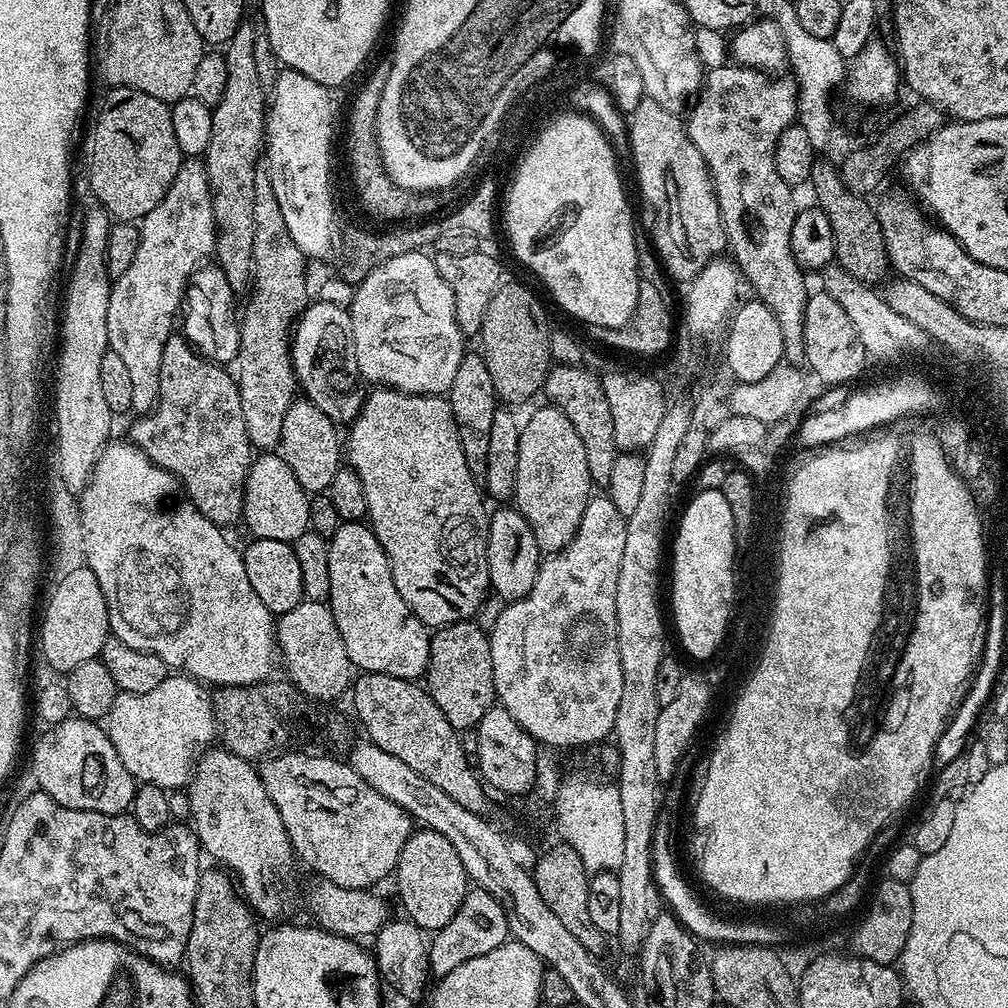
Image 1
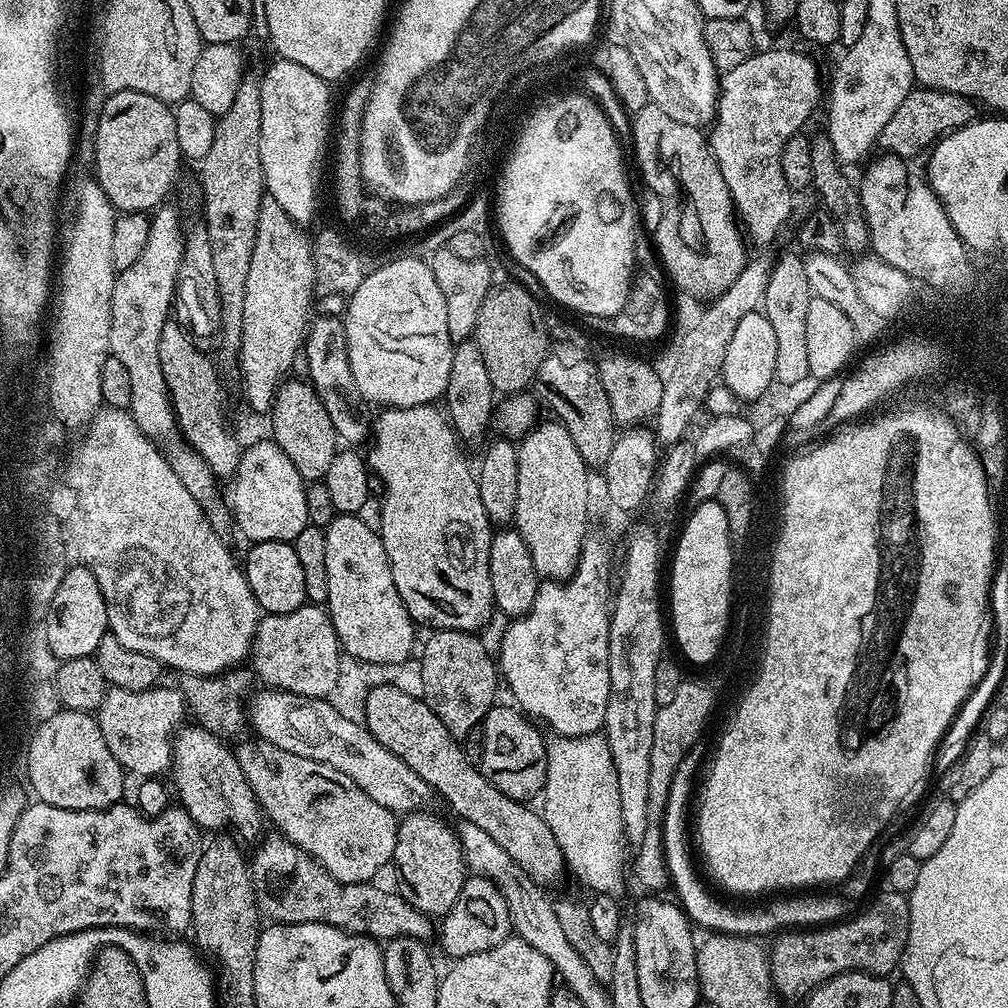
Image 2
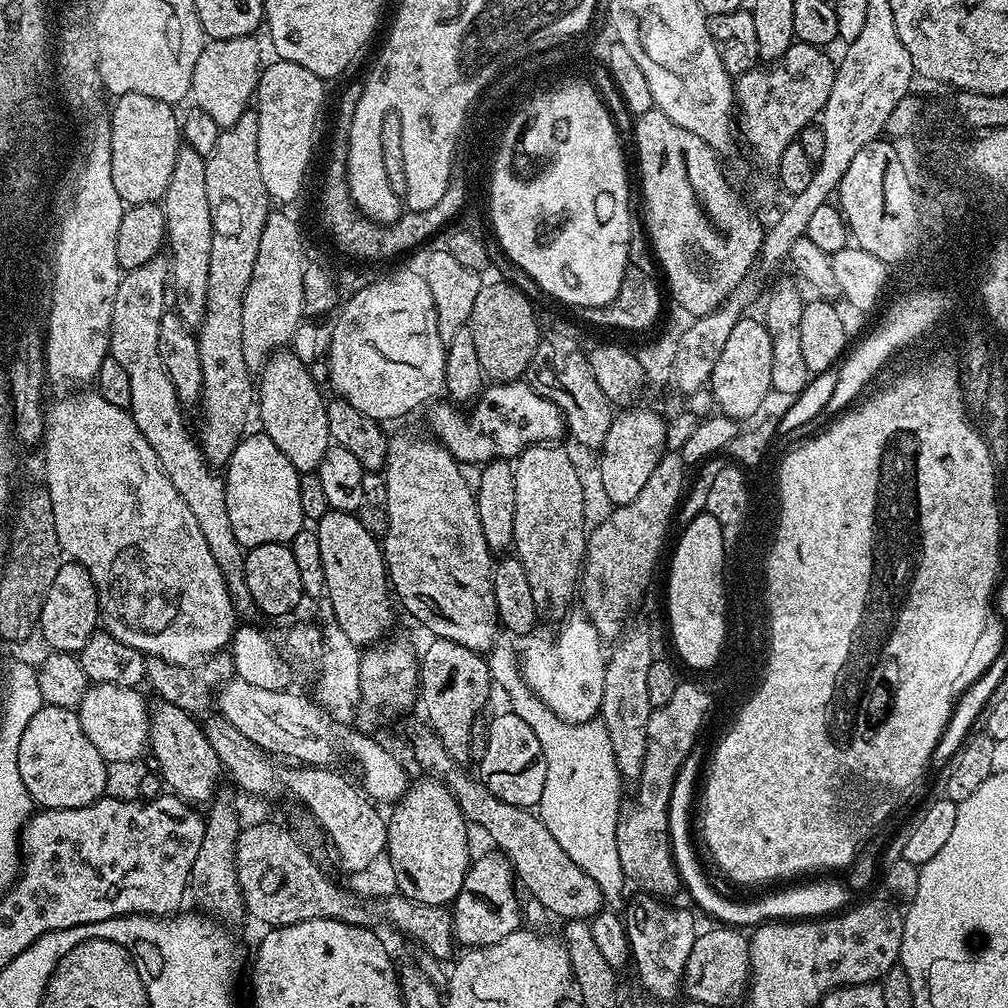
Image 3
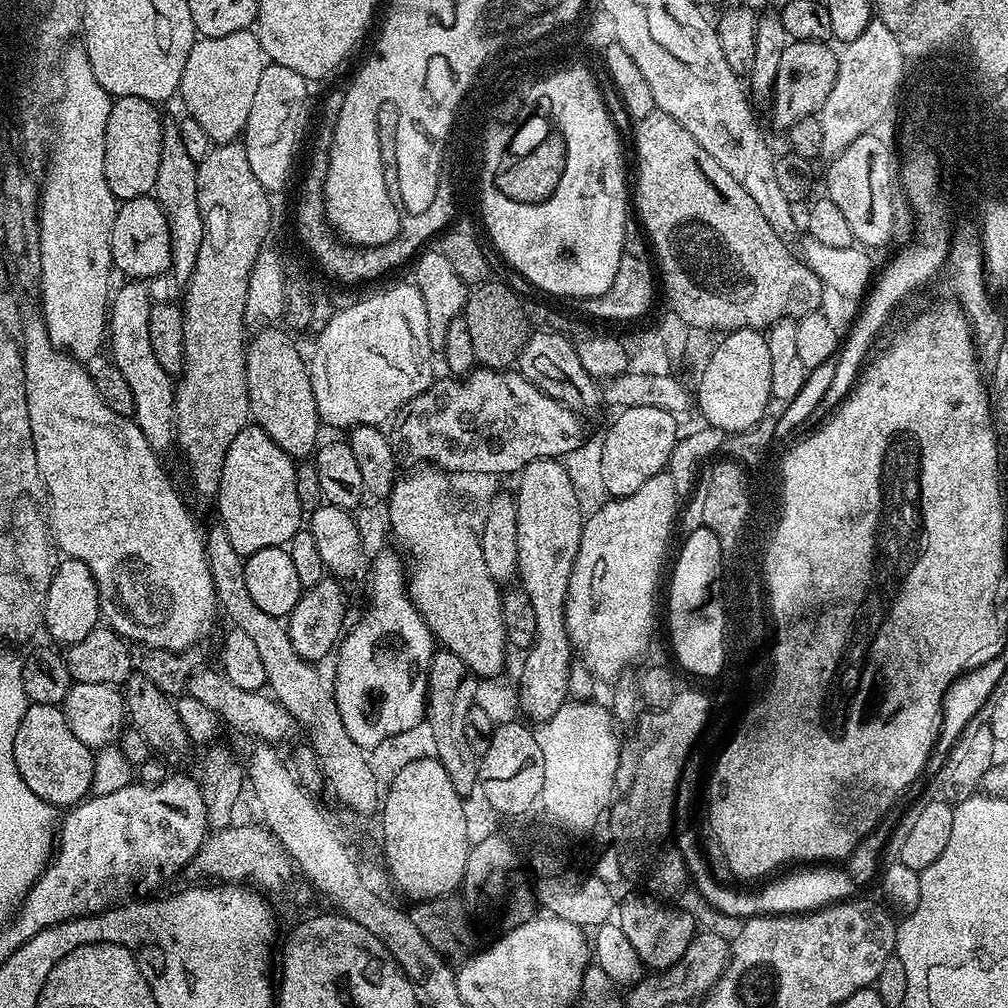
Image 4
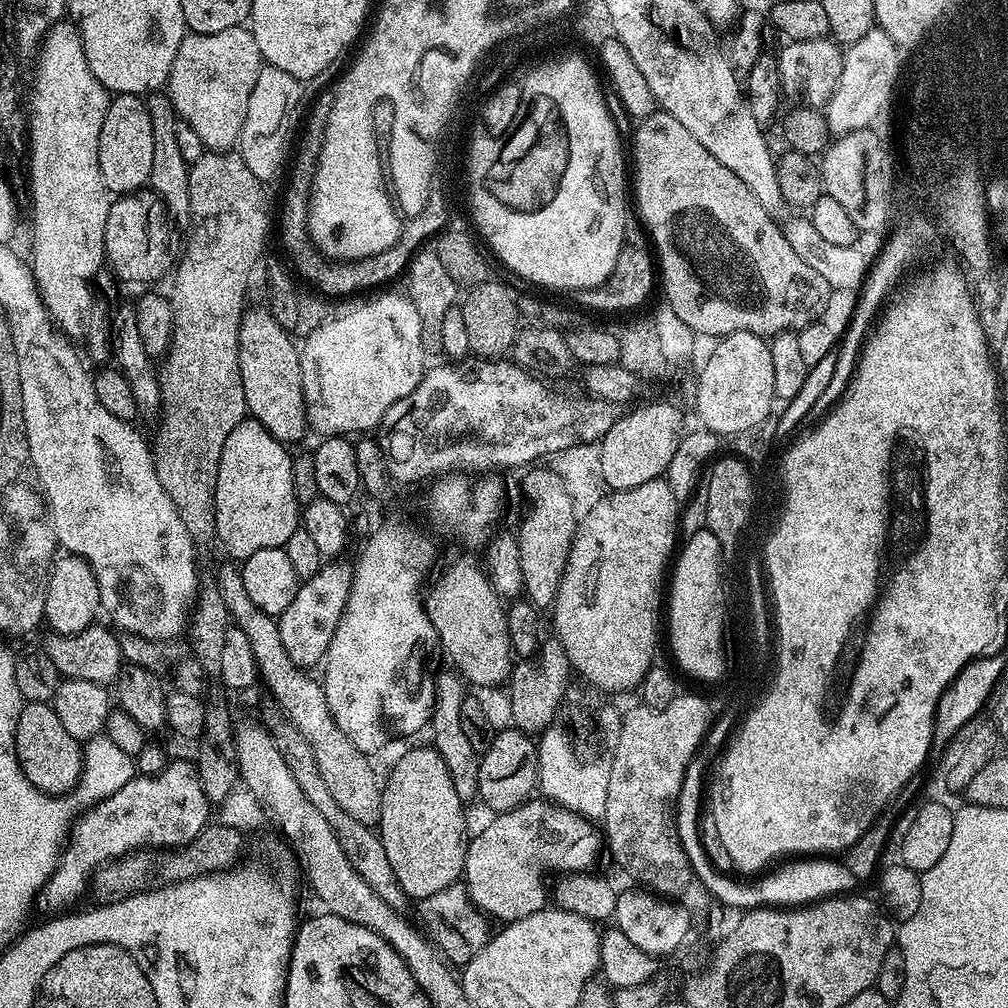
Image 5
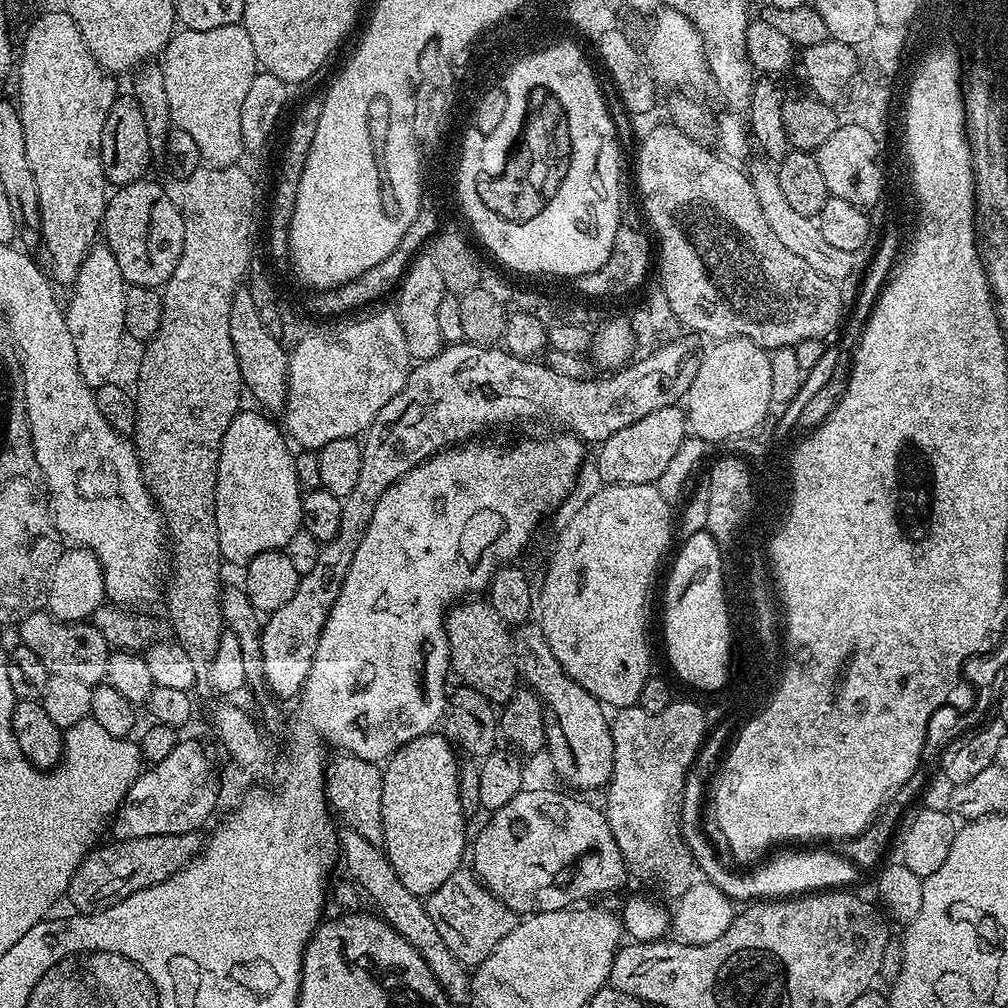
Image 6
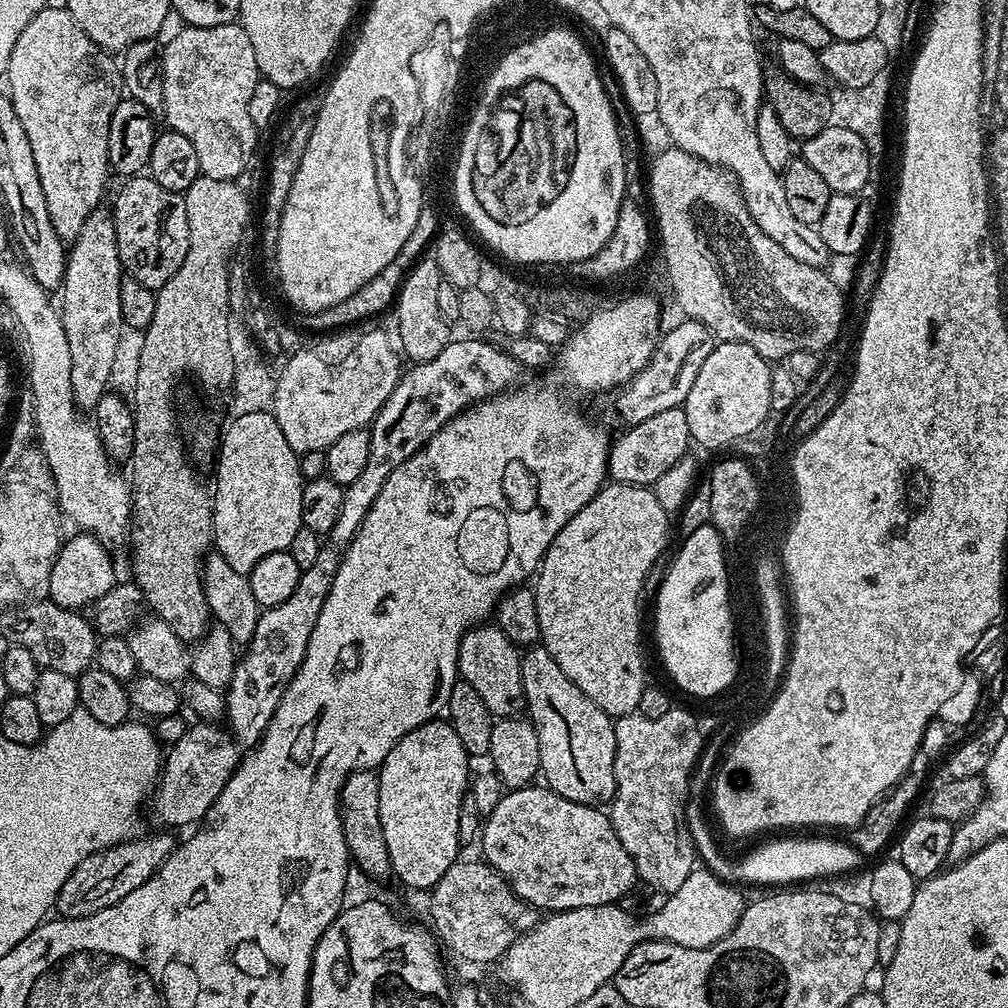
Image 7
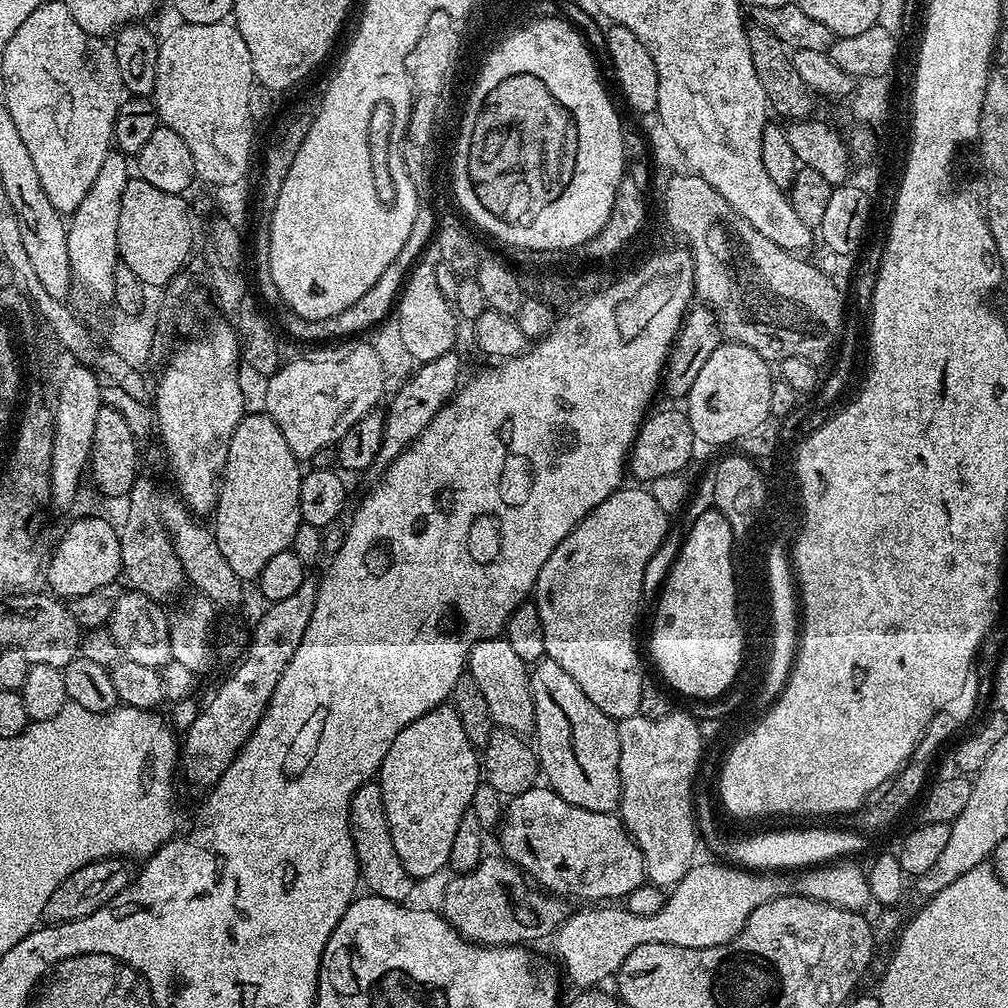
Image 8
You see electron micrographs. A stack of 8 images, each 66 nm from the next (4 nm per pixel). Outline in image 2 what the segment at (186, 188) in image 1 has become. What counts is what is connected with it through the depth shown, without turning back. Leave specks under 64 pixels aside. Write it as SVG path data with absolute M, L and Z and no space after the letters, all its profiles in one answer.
M161 206L151 213L152 229L150 238L146 238L146 247L138 257L134 266L126 266L119 269L114 282L114 294L110 302L110 355L118 358L118 362L124 363L130 377L130 411L138 430L146 434L146 438L152 441L170 462L170 470L178 476L182 486L190 492L194 502L204 512L213 531L219 534L226 533L227 528L233 527L234 521L229 505L220 497L218 478L210 470L207 462L190 447L187 440L180 433L176 425L176 415L172 410L172 399L166 390L166 378L162 378L162 361L158 358L158 341L162 338L162 326L170 319L170 313L174 308L176 295L176 279L178 278L178 266L182 262L184 253L185 229L180 228L180 212L176 208Z

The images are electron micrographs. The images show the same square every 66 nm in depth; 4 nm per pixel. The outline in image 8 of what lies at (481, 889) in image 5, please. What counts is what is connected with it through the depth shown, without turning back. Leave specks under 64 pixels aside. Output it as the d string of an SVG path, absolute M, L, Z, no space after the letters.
M535 786L507 801L499 828L499 851L549 894L561 898L577 896L580 900L590 900L586 902L616 902L619 901L616 900L619 896L628 896L640 887L645 887L644 859L619 815L582 810L563 800L551 788Z

